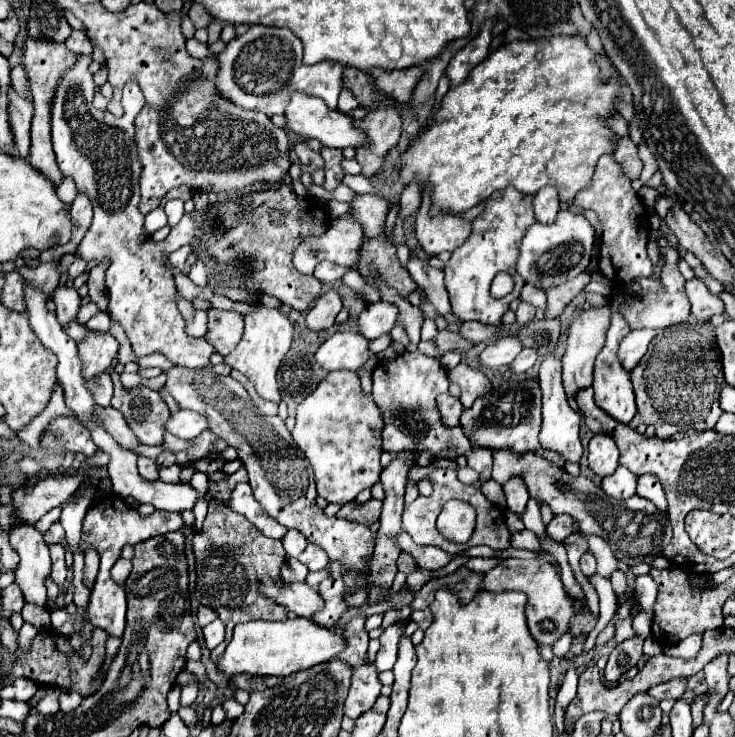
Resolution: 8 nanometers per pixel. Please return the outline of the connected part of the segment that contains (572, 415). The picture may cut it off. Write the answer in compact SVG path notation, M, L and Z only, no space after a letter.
M546 356L540 364L538 382L542 388L542 428L540 428L540 444L542 448L558 452L566 462L580 462L582 458L582 440L580 440L580 414L574 412L564 394L562 374L560 374L560 356Z

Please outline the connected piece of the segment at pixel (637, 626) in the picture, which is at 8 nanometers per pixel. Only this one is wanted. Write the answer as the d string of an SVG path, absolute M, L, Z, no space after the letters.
M638 610L638 614L634 616L634 630L640 634L640 637L647 639L651 637L651 624L654 618L654 612L646 612L646 610Z

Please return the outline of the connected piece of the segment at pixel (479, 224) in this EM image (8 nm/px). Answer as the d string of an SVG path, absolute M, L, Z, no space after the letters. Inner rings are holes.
M504 188L492 194L486 200L486 208L472 222L472 232L468 240L452 252L452 258L444 266L446 288L450 294L452 310L464 322L478 320L478 322L496 326L500 324L502 314L508 310L508 304L520 296L524 280L516 272L516 258L520 250L520 238L524 236L528 226L536 222L534 210L532 210L532 198L534 196L522 194L516 188ZM502 270L514 278L514 290L508 296L496 300L490 296L490 282Z

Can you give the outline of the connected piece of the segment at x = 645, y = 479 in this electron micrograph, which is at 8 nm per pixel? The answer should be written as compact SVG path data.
M642 474L638 476L638 488L636 494L654 502L658 506L658 510L666 510L666 498L664 498L664 490L660 486L660 480L654 474Z

